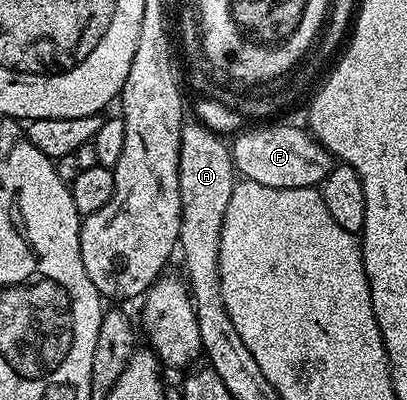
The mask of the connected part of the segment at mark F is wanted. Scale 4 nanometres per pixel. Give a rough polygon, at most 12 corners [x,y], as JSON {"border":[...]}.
{"border":[[302,125],[230,143],[235,169],[269,188],[315,188],[331,153]]}

